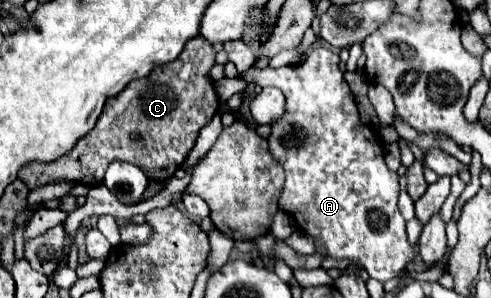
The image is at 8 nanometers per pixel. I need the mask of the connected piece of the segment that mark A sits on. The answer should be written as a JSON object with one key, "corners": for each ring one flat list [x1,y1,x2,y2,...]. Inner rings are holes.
{"corners":[[319,46,319,48,315,48,315,50,307,56,307,60,305,60,303,64,299,64,299,66,283,66,283,68,277,68,277,70,273,70,273,68,257,68,257,66,255,66,255,68,251,68,251,70,247,68,247,70,241,72,239,76,247,83,254,82,261,87,277,86,277,88,283,90,283,94,285,94,285,98,287,98,287,112,285,112,283,118,279,118,279,120,271,126,273,132,271,132,271,136,269,136,271,154,273,154,275,160,285,168,285,176,287,176,283,194,281,194,281,198,279,198,279,206,281,206,287,214,293,216,293,220,297,222,297,226,299,226,305,234,309,234,309,236,313,236,313,238,323,238,323,242,325,242,327,252,329,252,331,258,357,258,357,260,363,262,363,266,365,266,365,270,367,270,367,274,369,274,371,278,375,278,375,280,379,280,379,282,387,282,387,280,395,278,403,268,407,268,407,264,413,260,413,254,415,254,415,250,413,250,413,248,409,246,409,242,407,242,405,220,403,220,403,216,399,214,399,208,397,208,399,178,397,178,395,172,391,172,391,170,385,166,385,160,383,160,383,146,381,146,379,136,377,136,369,126,365,126,365,124,359,122,359,112,357,112,357,104,355,104,353,92,351,92,349,84,345,82,343,72,339,70,337,64,339,64,339,56,337,56,335,52,331,52,331,50]]}

